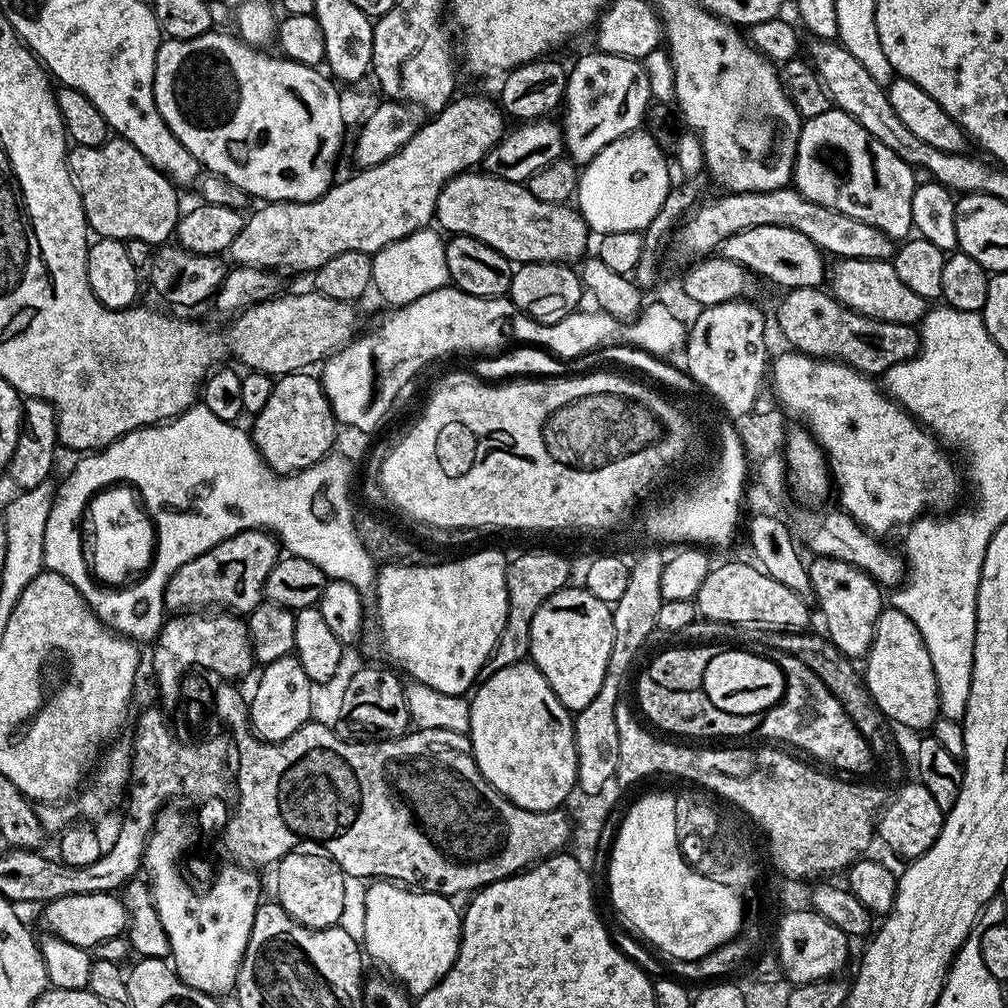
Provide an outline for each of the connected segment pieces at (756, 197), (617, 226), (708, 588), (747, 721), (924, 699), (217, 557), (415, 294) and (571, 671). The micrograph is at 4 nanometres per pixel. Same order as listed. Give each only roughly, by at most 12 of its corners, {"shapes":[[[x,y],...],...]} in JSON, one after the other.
{"shapes":[[[795,187],[728,192],[671,233],[687,262],[754,226],[806,234],[832,258],[891,260],[894,241]],[[648,131],[583,165],[574,200],[593,233],[647,228],[668,197]],[[755,563],[713,567],[696,611],[804,628],[808,603]],[[641,675],[636,700],[661,733],[744,736],[753,717],[726,714],[704,691],[666,690]],[[902,610],[880,613],[862,675],[893,725],[940,716],[934,666]],[[234,534],[174,573],[164,607],[247,614],[281,555]],[[423,228],[373,253],[373,289],[400,307],[449,285]],[[583,586],[546,598],[530,660],[562,706],[594,702],[614,642]]]}

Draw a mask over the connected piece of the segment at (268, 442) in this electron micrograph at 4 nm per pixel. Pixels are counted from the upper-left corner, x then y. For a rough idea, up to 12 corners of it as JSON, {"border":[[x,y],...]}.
{"border":[[311,371],[273,383],[250,435],[281,474],[333,451],[338,421]]}

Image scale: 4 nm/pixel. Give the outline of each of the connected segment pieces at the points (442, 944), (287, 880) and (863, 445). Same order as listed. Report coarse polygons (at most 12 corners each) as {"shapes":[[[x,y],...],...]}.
{"shapes":[[[387,878],[363,951],[409,997],[458,958],[461,909]],[[329,856],[275,865],[275,899],[299,924],[341,923],[346,877]],[[784,350],[770,388],[839,507],[892,532],[957,507],[941,441],[873,377]]]}

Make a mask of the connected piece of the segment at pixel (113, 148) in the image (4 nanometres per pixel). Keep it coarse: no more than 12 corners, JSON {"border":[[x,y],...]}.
{"border":[[129,140],[76,146],[68,168],[88,227],[173,239],[177,185]]}

